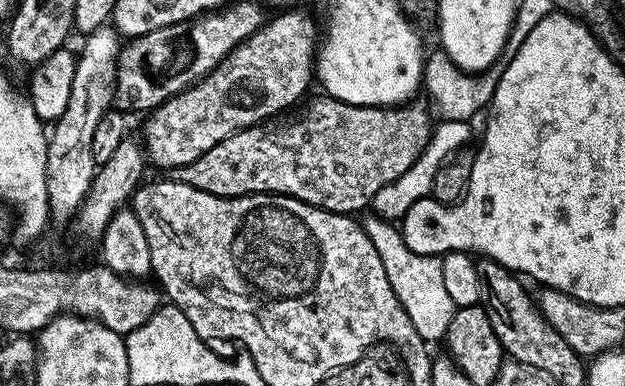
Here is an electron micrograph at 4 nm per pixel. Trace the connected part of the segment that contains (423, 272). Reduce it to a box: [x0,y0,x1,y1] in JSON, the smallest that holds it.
[361,214,456,342]

